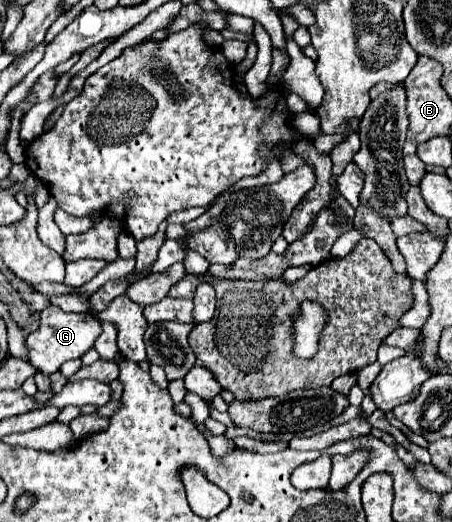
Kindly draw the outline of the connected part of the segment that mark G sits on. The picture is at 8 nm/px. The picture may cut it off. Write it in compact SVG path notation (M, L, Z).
M50 305L40 313L40 329L26 337L26 345L30 351L30 363L46 375L56 373L62 363L66 363L70 359L80 359L88 349L92 349L100 331L102 331L100 321L94 315L64 313L60 307Z

